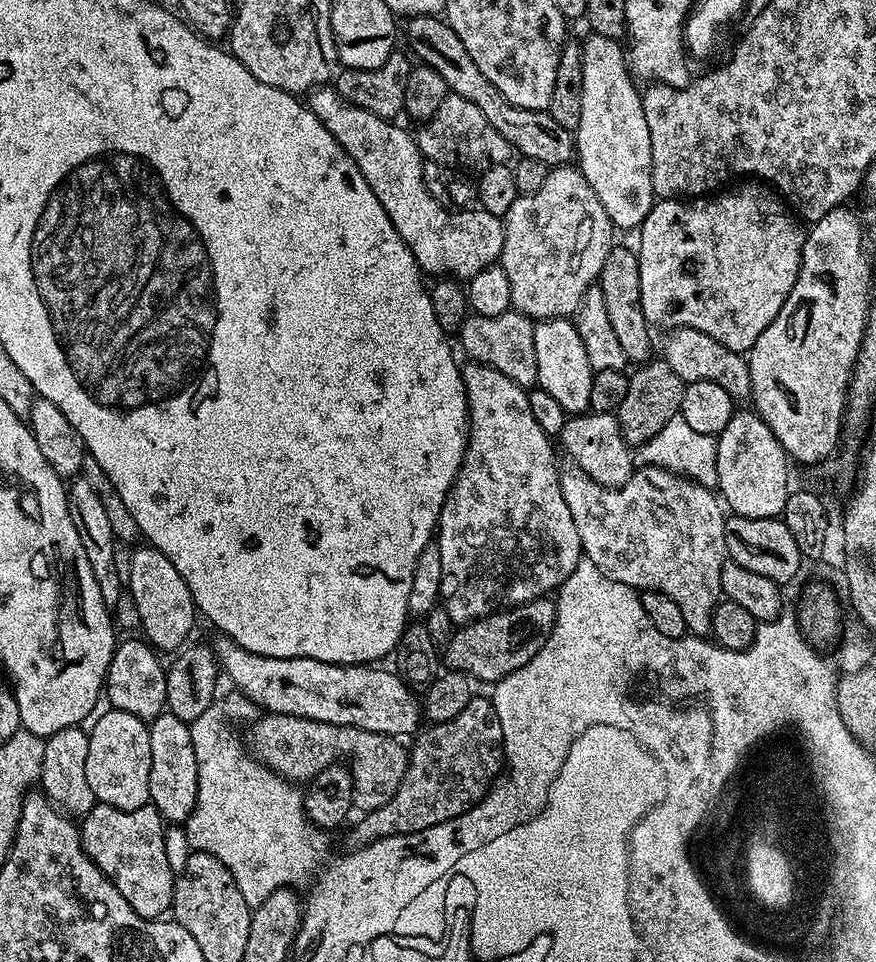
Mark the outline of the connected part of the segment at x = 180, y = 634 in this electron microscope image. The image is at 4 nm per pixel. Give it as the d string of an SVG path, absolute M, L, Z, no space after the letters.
M137 547L130 558L130 578L126 581L126 588L127 591L128 588L132 591L136 616L144 631L143 639L161 653L172 654L185 647L189 639L187 636L198 621L198 609L190 594L190 586L186 586L182 574L174 570L174 562L170 562L170 558L166 558L166 554L162 554L157 548L143 547Z

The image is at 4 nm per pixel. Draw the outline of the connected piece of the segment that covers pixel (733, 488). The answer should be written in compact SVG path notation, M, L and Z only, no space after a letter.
M754 410L735 411L730 422L717 435L717 489L735 515L772 519L783 515L790 493L788 464L790 460L784 447Z

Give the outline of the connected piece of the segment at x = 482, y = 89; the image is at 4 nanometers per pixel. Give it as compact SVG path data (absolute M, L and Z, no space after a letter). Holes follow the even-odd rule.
M413 16L407 21L408 44L411 55L421 65L438 70L446 82L449 93L454 96L466 98L466 102L474 102L482 114L486 114L486 122L506 138L508 145L520 156L538 158L538 162L549 166L568 166L577 159L576 133L566 130L559 122L554 122L552 115L546 110L526 110L522 106L514 106L478 70L478 65L470 54L466 54L466 46L462 46L462 38L454 34L454 30L448 25L447 19L435 16ZM416 56L417 57L416 57ZM420 59L420 60L418 60Z

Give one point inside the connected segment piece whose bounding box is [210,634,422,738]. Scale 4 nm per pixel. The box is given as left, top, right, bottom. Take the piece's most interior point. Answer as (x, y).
(342, 695)

